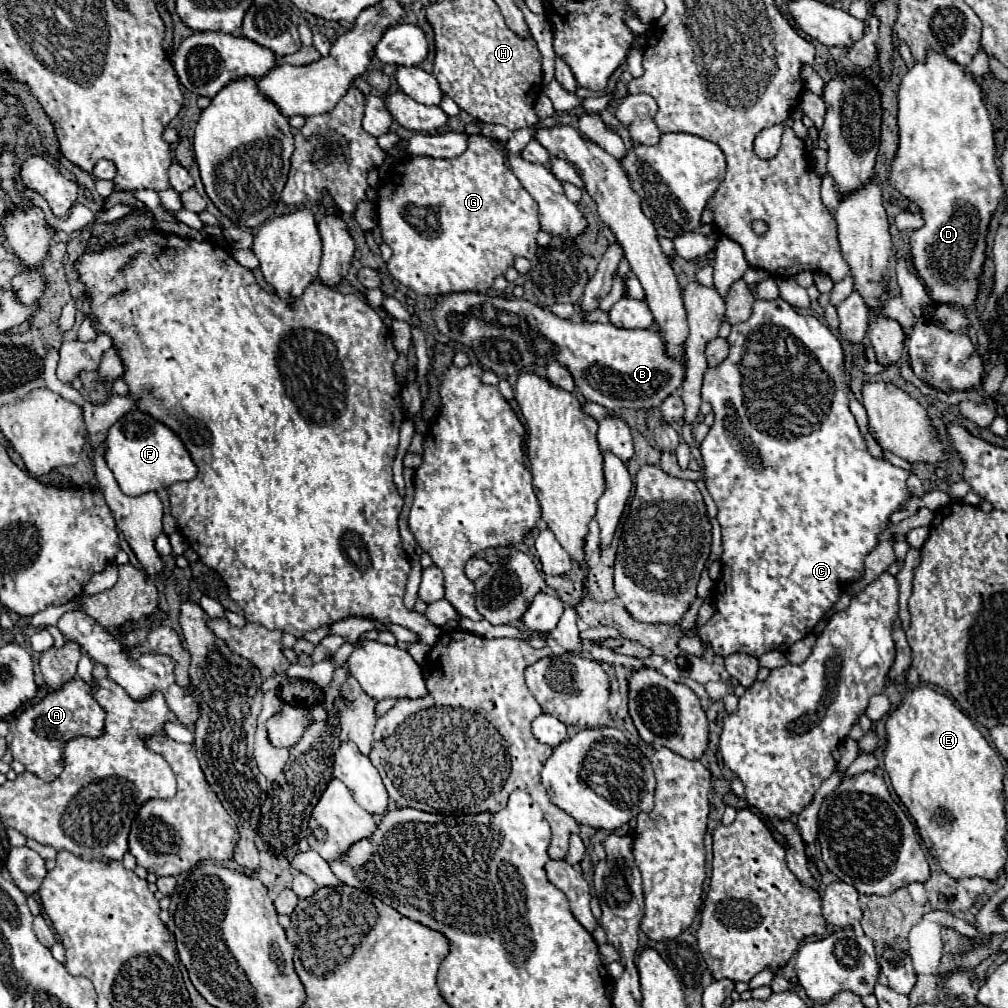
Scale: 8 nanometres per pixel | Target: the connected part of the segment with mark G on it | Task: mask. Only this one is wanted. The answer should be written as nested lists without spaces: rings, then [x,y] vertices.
[[[471,136],[463,156],[451,160],[411,156],[395,164],[379,188],[377,220],[383,242],[393,250],[387,262],[389,274],[417,294],[429,296],[465,290],[487,292],[493,280],[515,264],[515,258],[533,258],[537,250],[537,232],[541,230],[537,202],[503,164],[503,154],[483,136]]]

